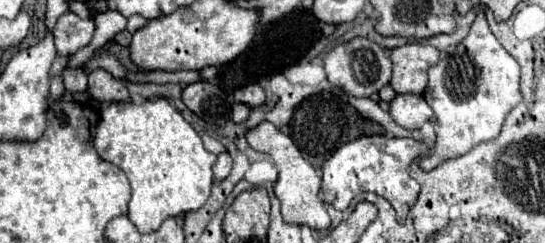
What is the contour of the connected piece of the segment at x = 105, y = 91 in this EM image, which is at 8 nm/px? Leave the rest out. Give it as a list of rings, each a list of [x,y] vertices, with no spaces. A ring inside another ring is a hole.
[[[101,69],[89,73],[89,93],[101,103],[115,103],[115,101],[131,99],[127,85]]]

